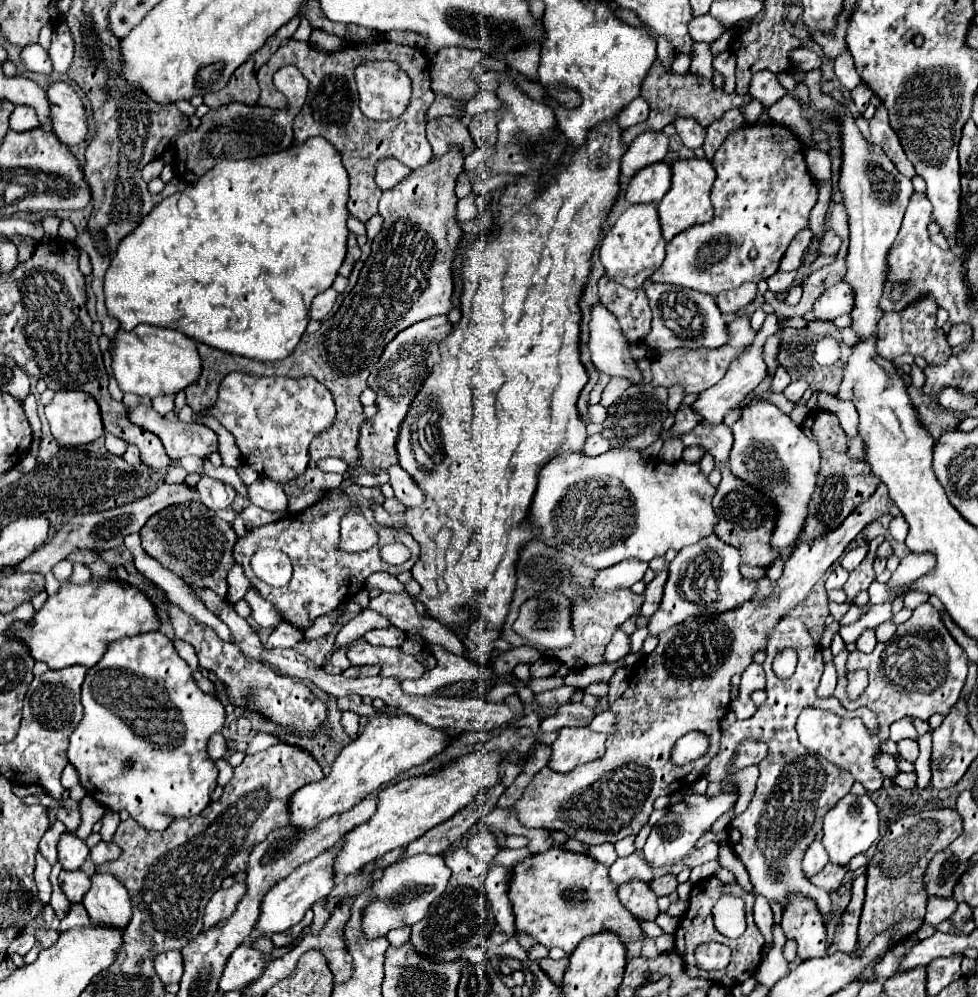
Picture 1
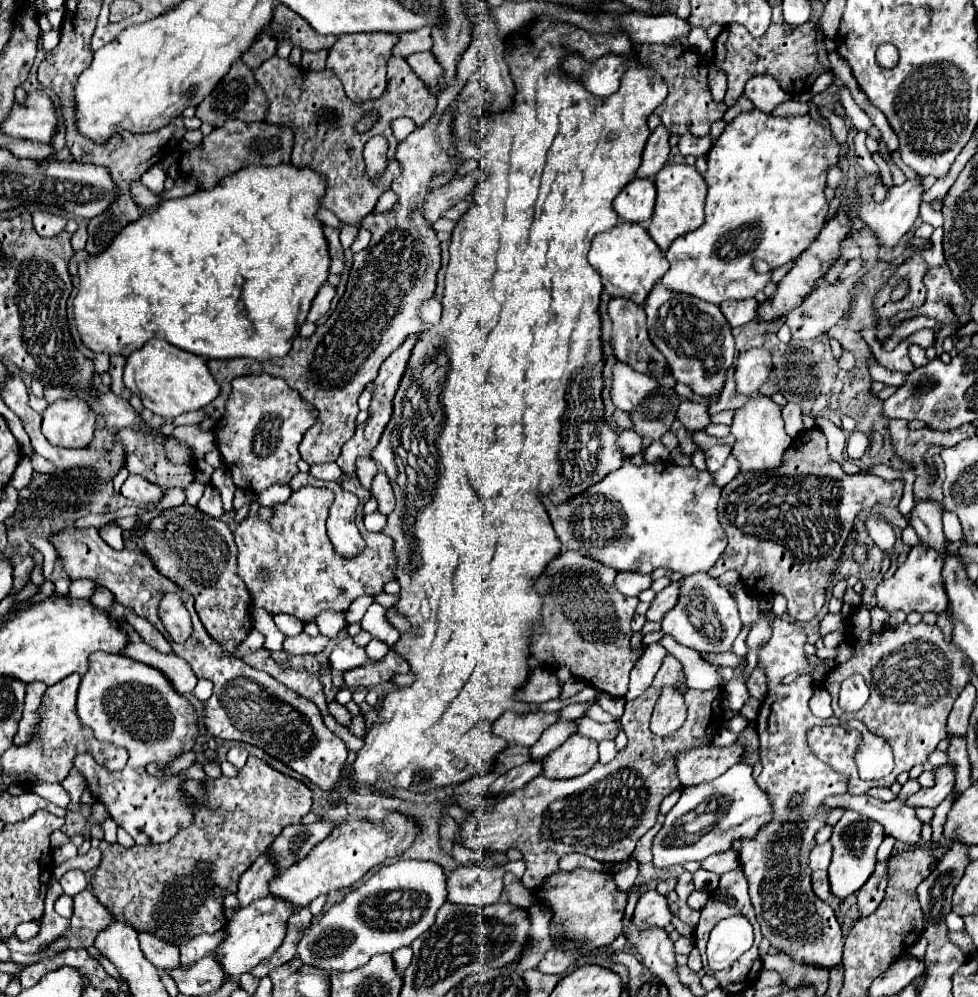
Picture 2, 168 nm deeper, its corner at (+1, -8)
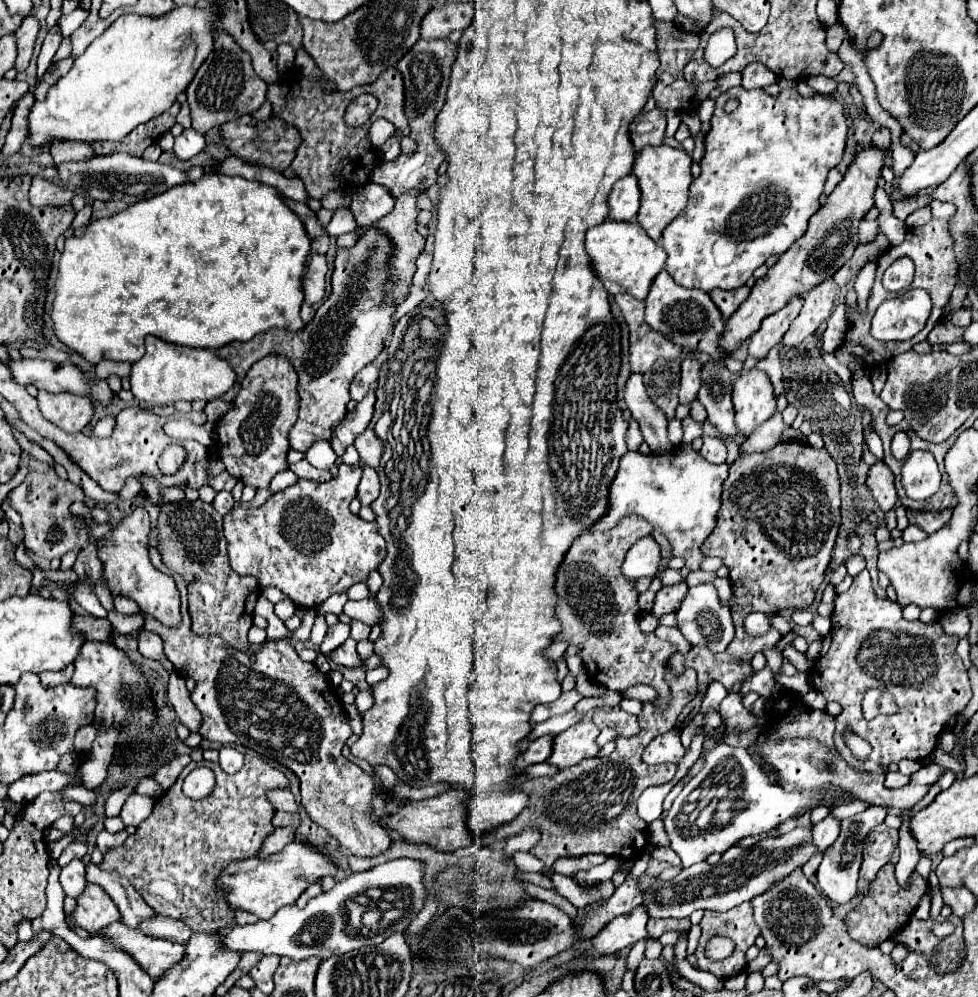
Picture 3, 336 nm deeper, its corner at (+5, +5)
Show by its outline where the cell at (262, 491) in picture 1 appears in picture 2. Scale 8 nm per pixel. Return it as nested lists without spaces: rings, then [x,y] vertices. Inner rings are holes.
[[[271,486],[267,488],[265,492],[261,492],[259,496],[255,496],[255,500],[261,504],[261,506],[275,506],[275,504],[281,504],[281,502],[287,502],[289,496],[291,496],[291,488],[289,486]]]

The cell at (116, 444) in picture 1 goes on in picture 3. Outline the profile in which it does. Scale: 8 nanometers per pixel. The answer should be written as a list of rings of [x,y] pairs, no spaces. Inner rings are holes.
[[[127,477],[123,489],[119,491],[119,497],[121,497],[121,499],[133,499],[139,491],[141,491],[141,483],[139,483],[135,477]]]

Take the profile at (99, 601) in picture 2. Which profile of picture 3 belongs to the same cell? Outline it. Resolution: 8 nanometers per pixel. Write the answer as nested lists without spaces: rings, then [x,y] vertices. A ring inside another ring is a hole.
[[[113,595],[113,603],[115,603],[115,609],[121,611],[121,613],[125,613],[125,615],[133,615],[133,613],[139,611],[137,605],[135,605],[135,601],[131,601],[131,599],[127,599],[127,597],[117,597],[117,595]]]

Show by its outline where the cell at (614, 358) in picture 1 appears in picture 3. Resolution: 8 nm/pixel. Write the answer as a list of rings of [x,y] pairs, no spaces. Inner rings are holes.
[[[631,373],[629,379],[625,381],[623,401],[631,411],[633,419],[639,423],[643,439],[647,441],[651,451],[653,453],[671,451],[673,445],[667,439],[667,419],[663,413],[659,413],[659,409],[655,409],[653,401],[649,401],[641,373]]]

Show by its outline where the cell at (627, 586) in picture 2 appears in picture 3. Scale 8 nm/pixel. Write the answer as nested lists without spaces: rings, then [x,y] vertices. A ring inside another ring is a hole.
[[[650,535],[638,540],[627,551],[625,561],[621,565],[621,573],[629,581],[637,581],[639,577],[654,577],[659,561],[661,561],[659,545]]]

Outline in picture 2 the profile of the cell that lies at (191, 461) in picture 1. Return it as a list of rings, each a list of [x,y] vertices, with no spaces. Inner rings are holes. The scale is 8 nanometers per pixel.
[[[194,480],[186,490],[186,502],[196,507],[203,495],[204,490],[205,486],[202,485],[199,481]]]

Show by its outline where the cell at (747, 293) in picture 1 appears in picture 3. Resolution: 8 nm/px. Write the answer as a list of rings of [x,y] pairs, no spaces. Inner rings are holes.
[[[743,285],[743,287],[735,289],[735,291],[713,289],[709,295],[711,295],[711,299],[715,301],[715,305],[721,309],[723,319],[729,319],[729,317],[739,309],[739,305],[745,301],[745,297],[749,295],[749,287]]]

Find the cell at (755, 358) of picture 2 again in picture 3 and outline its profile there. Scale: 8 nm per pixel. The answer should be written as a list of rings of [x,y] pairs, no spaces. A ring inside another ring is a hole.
[[[793,297],[787,307],[765,317],[761,329],[753,333],[749,339],[749,349],[747,349],[749,355],[763,359],[771,351],[771,347],[775,347],[781,341],[781,337],[789,329],[789,323],[795,319],[799,309],[801,309],[801,297]]]

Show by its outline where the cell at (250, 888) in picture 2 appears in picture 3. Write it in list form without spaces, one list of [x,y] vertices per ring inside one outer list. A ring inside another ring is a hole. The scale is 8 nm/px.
[[[287,827],[285,829],[275,829],[273,833],[269,833],[269,837],[263,839],[263,845],[261,845],[257,855],[259,857],[269,857],[269,855],[281,851],[293,837],[295,837],[293,829],[287,829]]]

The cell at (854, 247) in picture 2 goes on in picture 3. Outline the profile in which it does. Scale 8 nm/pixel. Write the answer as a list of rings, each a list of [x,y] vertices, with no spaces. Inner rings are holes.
[[[861,221],[859,225],[859,243],[871,243],[875,239],[875,235],[879,233],[877,221]]]

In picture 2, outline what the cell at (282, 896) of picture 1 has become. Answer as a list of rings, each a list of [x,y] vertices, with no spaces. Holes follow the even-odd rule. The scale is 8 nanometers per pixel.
[[[265,896],[233,914],[233,918],[225,926],[225,936],[223,942],[219,944],[219,950],[211,954],[217,958],[219,966],[223,966],[223,972],[227,972],[227,980],[235,980],[241,974],[249,972],[279,948],[279,944],[285,938],[287,920],[295,910],[297,908],[293,908],[289,902],[283,902],[273,896]]]

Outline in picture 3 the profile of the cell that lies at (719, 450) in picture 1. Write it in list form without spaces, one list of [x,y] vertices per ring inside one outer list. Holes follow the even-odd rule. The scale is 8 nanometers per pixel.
[[[703,437],[703,447],[701,447],[701,455],[709,461],[709,463],[725,463],[727,459],[727,447],[721,439],[717,437]]]

